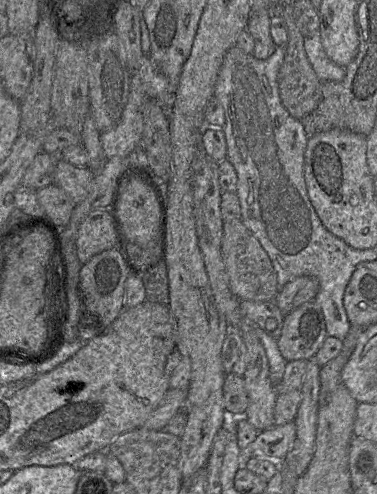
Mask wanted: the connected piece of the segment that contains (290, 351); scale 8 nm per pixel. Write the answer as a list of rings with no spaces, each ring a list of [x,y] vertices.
[[[315,301],[285,314],[278,349],[286,361],[313,359],[328,336],[323,313]]]

